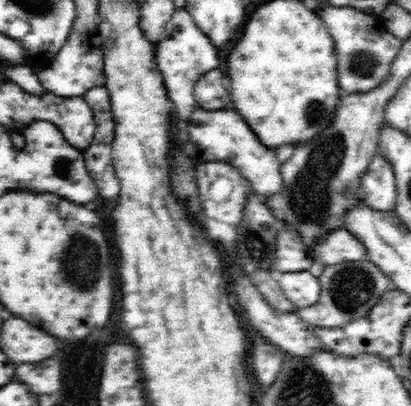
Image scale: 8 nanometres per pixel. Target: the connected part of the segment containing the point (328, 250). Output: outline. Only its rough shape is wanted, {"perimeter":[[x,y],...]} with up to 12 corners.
{"perimeter":[[334,229],[310,252],[324,267],[367,259],[362,241]]}

